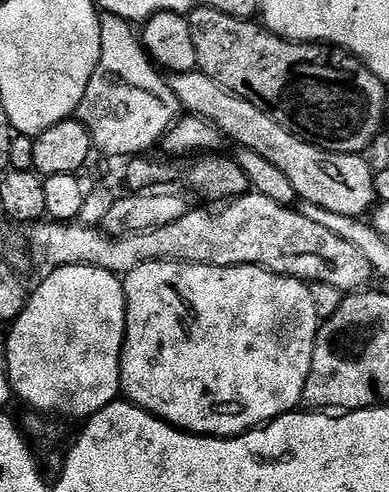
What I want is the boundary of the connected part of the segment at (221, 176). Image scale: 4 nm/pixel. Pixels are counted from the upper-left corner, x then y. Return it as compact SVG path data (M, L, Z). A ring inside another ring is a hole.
M200 152L194 156L135 156L126 163L128 191L153 188L157 184L169 184L192 188L196 186L203 198L223 198L230 200L238 195L246 194L251 190L249 176L241 172L241 164L237 164L234 157L223 155L223 152Z

